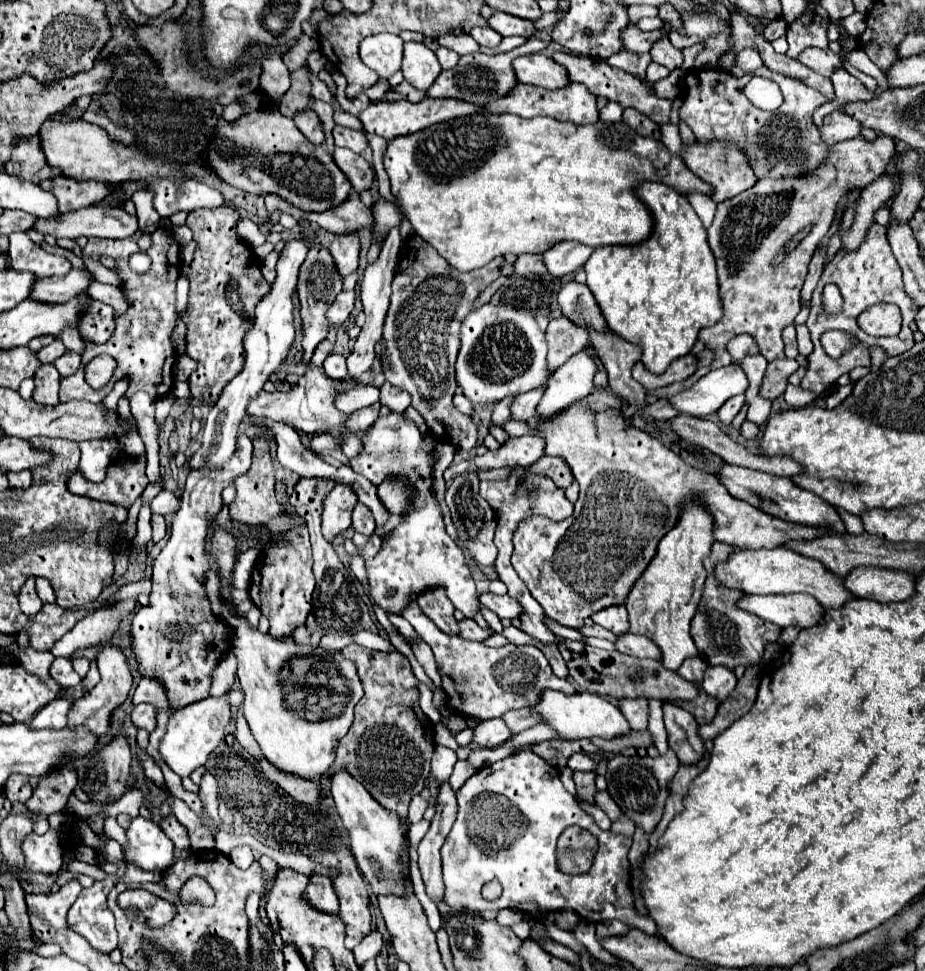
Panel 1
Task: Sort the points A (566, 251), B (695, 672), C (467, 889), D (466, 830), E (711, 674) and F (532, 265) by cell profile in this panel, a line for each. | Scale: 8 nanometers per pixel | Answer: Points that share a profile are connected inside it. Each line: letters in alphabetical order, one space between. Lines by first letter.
A
B
C D
E
F

